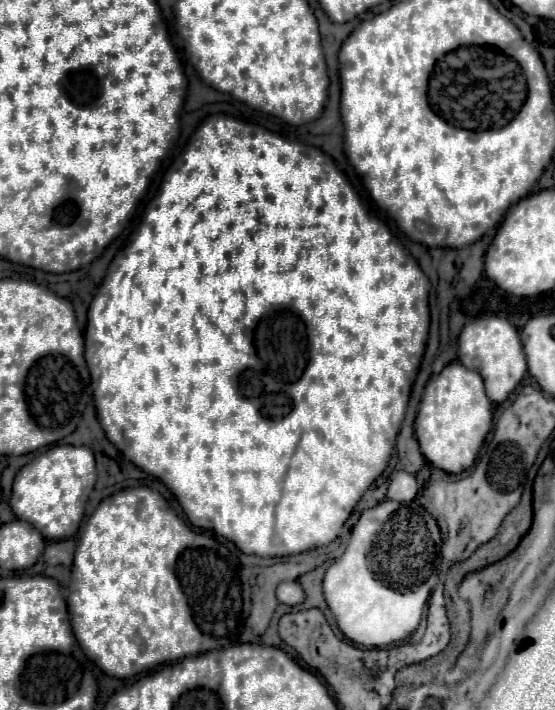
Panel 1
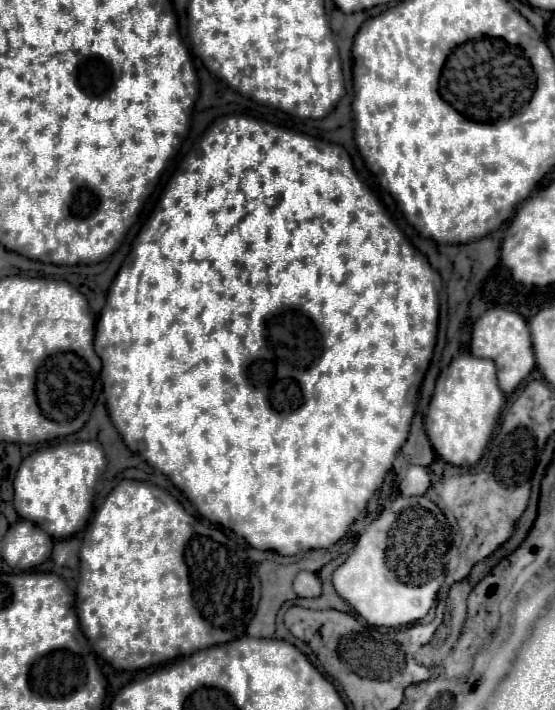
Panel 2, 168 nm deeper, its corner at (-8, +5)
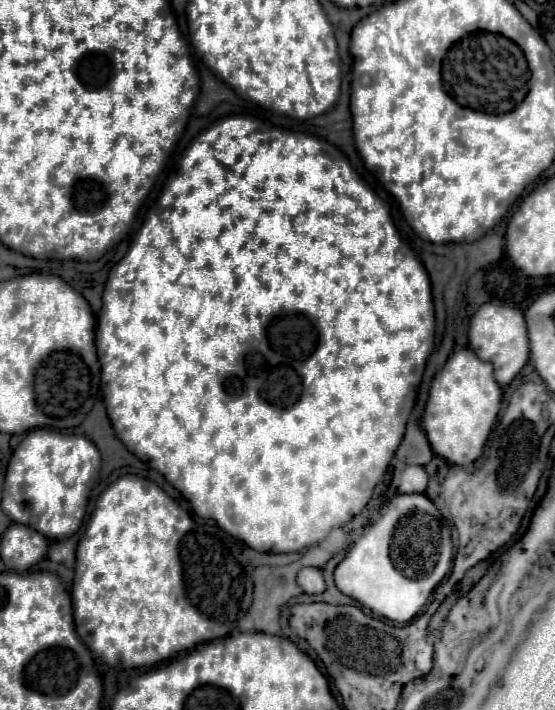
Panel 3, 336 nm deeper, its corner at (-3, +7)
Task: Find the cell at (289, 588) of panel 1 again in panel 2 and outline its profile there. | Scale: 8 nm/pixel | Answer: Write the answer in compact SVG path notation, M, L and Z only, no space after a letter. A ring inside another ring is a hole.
M300 571L294 579L294 591L298 597L318 597L320 595L320 581L316 573Z

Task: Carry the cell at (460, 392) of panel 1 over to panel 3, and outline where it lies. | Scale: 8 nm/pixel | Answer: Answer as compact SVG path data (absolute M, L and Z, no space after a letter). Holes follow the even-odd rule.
M461 349L461 351L451 353L445 367L435 375L435 379L431 383L429 399L427 399L425 413L423 413L423 427L425 427L427 439L431 443L431 449L435 451L435 455L439 455L455 465L467 465L467 463L477 461L483 453L483 445L499 415L499 409L501 409L501 387L493 379L493 365L475 357L475 353L471 353L471 349Z

